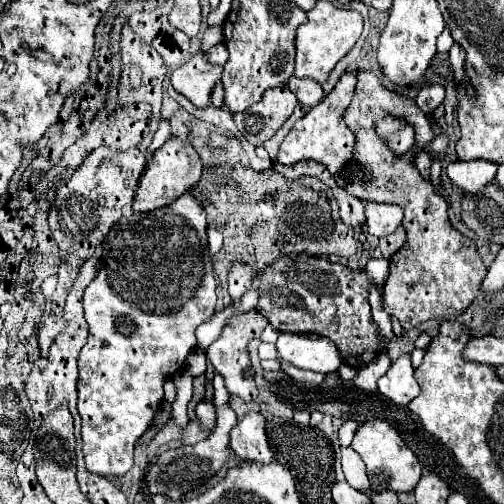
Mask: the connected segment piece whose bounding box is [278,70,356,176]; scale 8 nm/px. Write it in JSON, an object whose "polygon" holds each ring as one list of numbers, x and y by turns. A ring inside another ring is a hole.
{"polygon":[[356,70,354,72,344,72,342,78,338,80,338,84,334,86,334,90,324,96,324,100,310,108,306,112,304,118,300,118,294,128,288,132,288,136,284,138,282,146,280,146,280,154,278,154,278,162,280,164,294,164,298,160,316,160,322,162,334,176,338,172,342,172,350,158,352,152,356,148,356,136,352,136,352,130,346,128,344,124,344,112,354,96,354,88,356,88]]}

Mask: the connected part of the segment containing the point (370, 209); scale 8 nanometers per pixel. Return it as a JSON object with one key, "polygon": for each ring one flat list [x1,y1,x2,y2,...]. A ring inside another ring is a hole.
{"polygon":[[366,204,366,226,368,232,376,238,392,234,402,224,402,208,394,204]]}

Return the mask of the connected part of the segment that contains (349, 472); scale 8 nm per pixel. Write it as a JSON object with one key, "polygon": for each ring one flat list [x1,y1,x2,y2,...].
{"polygon":[[350,446,342,450,342,470,344,470,344,476,346,476,350,486,354,486,358,490,368,490,370,488,364,462,358,456,358,452]]}

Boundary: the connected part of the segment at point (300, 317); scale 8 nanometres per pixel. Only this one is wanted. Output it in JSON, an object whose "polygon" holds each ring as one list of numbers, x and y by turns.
{"polygon":[[284,256,266,266,256,282,260,290,258,312,278,332,328,336,336,344,344,364,364,368,386,352,390,344,390,340,382,338,378,324,372,320,368,304,368,286,382,286,386,278,388,260,384,258,370,258,362,272,354,272,348,266,318,256]]}

